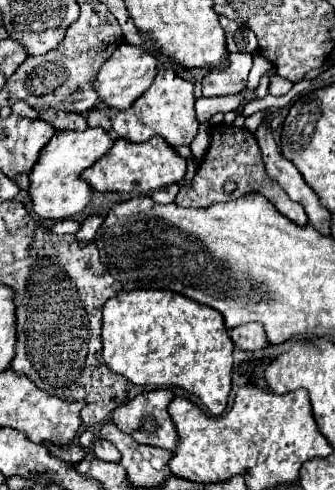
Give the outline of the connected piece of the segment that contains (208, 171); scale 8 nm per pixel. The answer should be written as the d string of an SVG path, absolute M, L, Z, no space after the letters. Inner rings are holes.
M225 123L211 125L209 127L207 153L205 153L203 161L199 163L193 181L179 189L175 203L181 205L181 207L209 207L215 201L239 199L239 197L243 197L245 193L251 193L251 191L257 191L263 197L267 197L279 209L279 213L283 213L287 219L291 219L291 221L295 221L299 225L307 225L307 215L305 215L303 207L299 203L293 203L289 199L289 195L285 195L285 191L281 187L277 187L277 183L267 177L253 133L249 133L243 127L225 125ZM227 181L233 181L237 185L237 189L233 193L227 193L223 189Z

